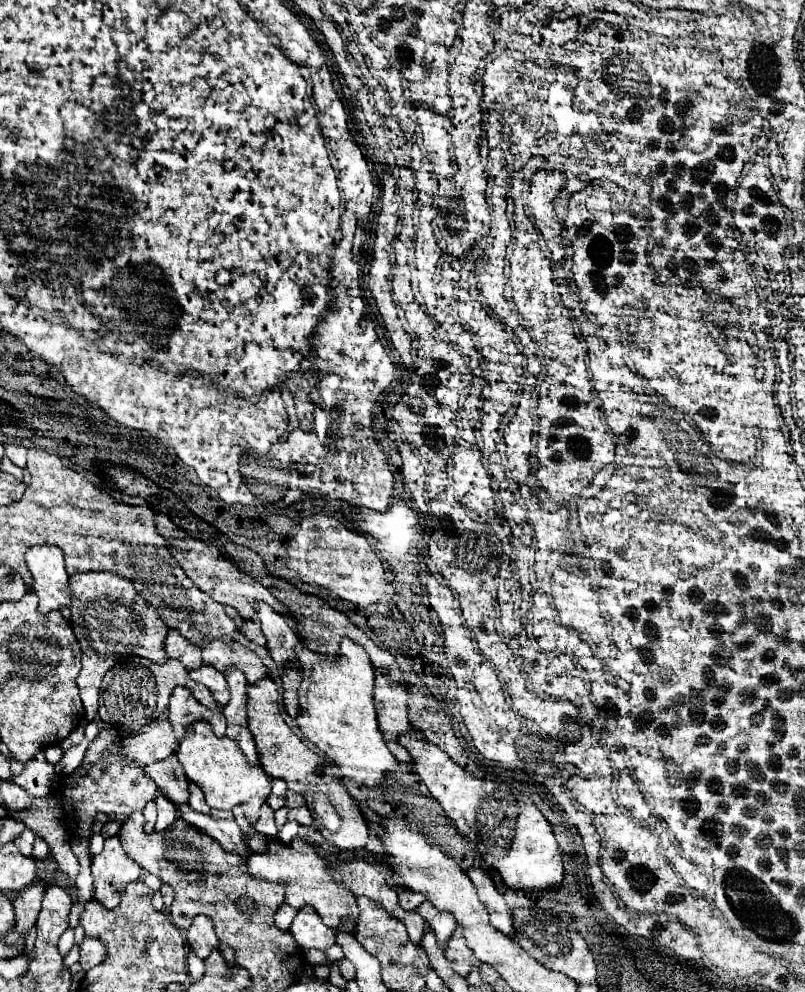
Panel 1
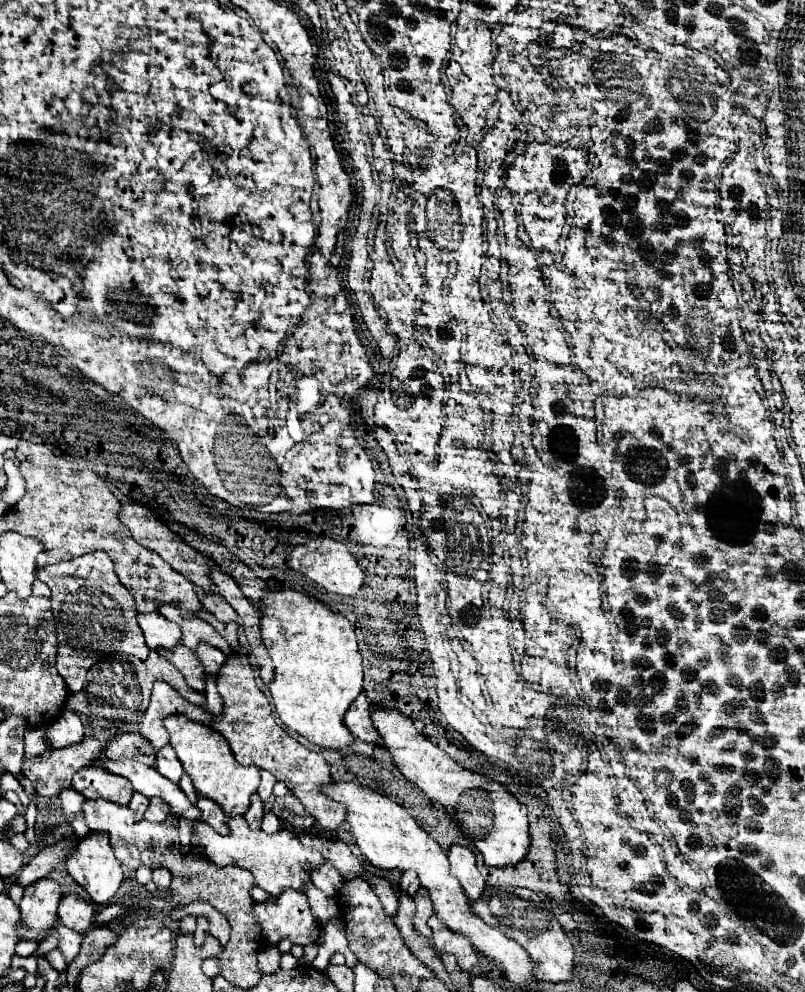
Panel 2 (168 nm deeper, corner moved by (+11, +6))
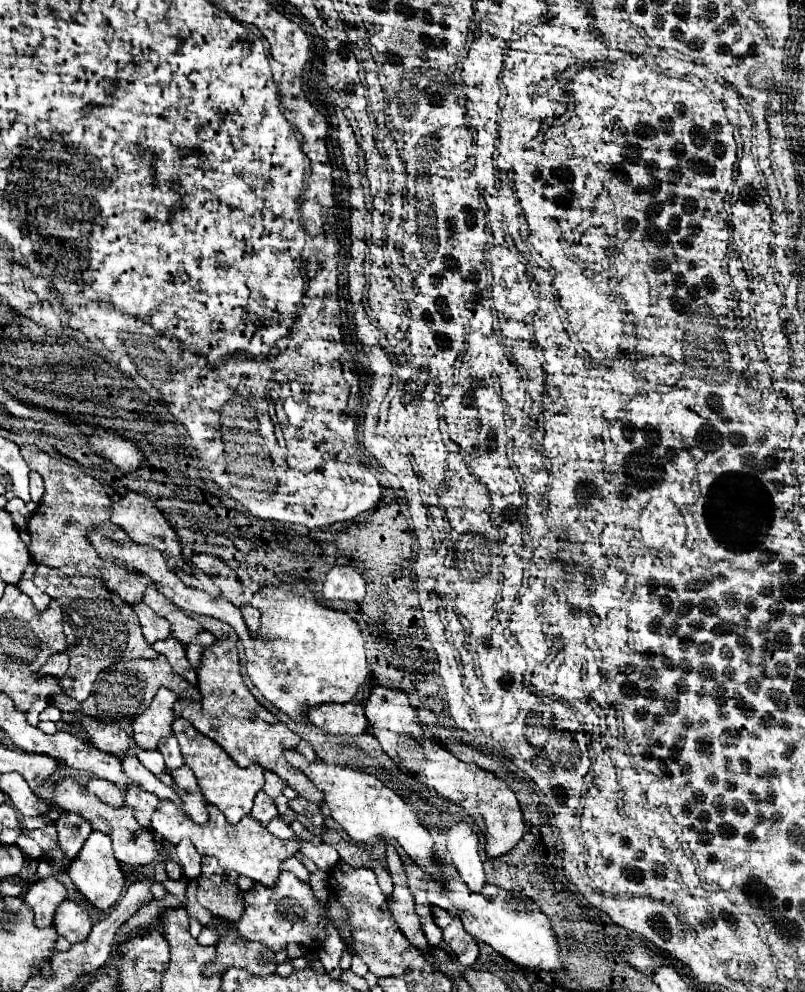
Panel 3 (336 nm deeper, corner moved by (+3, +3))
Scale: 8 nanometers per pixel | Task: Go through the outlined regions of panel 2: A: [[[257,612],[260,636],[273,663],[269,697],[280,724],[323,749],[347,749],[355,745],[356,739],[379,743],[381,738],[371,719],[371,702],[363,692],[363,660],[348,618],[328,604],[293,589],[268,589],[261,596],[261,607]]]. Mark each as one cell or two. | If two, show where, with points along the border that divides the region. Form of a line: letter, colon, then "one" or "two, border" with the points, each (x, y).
A: two, border (362, 690), (351, 702), (342, 718), (344, 725), (356, 738)

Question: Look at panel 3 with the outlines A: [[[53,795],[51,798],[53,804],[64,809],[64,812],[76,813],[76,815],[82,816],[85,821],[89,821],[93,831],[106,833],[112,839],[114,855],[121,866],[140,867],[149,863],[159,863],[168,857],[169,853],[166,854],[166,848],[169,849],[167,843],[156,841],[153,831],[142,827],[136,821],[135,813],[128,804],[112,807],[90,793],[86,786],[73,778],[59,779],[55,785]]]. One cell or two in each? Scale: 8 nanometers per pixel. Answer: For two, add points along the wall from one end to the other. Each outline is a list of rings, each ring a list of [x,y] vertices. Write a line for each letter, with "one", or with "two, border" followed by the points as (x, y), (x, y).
A: one

